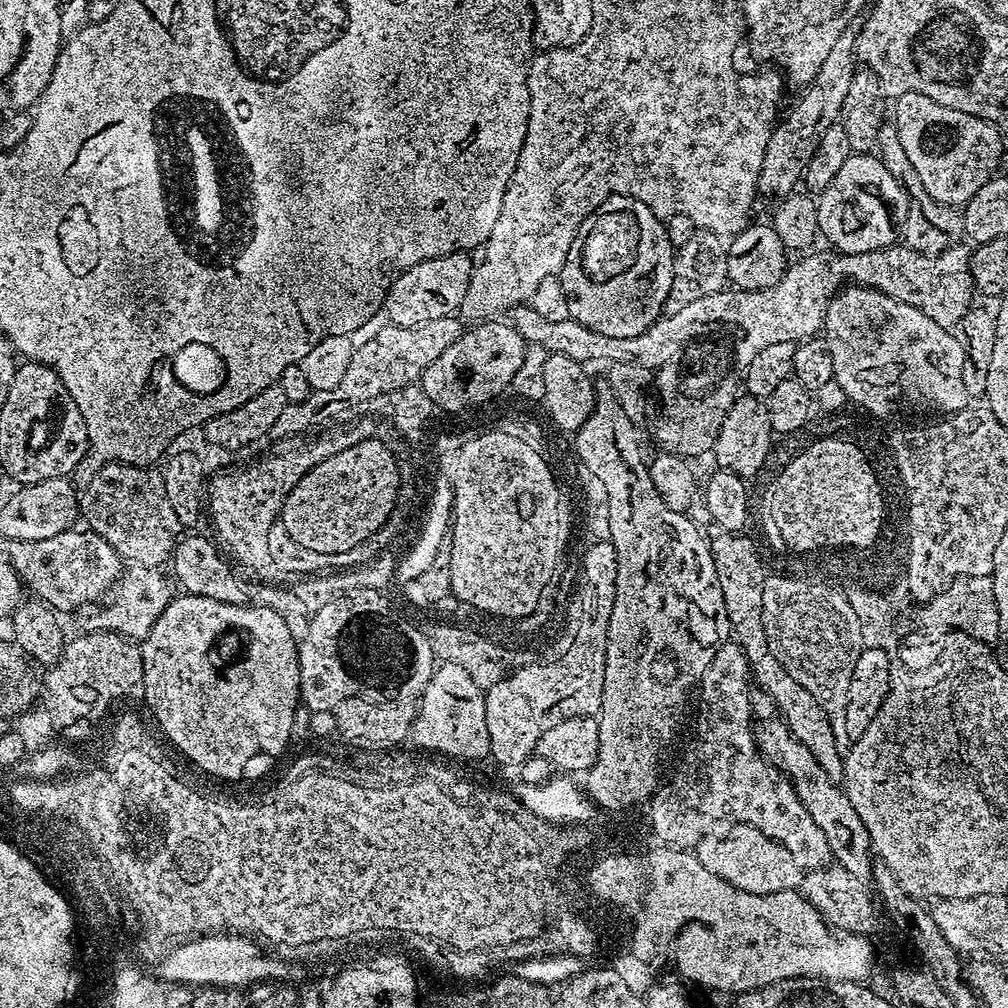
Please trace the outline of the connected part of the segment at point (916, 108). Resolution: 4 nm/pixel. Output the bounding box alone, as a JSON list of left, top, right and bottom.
[894,90,1004,206]

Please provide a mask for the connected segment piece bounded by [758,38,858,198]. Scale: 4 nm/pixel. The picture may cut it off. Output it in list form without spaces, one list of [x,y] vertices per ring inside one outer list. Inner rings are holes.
[[[842,38],[834,42],[830,54],[826,54],[820,73],[812,79],[810,87],[805,91],[809,92],[805,94],[804,101],[797,106],[796,112],[789,114],[788,121],[784,124],[784,136],[773,134],[768,140],[758,178],[758,192],[761,197],[783,198],[793,191],[801,183],[803,170],[808,165],[822,134],[841,119],[840,116],[844,112],[844,99],[850,90],[854,71],[852,55],[855,57],[858,52],[857,41],[848,39]]]

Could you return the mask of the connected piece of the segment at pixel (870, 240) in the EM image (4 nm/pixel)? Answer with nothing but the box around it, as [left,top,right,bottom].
[816,162,898,254]

